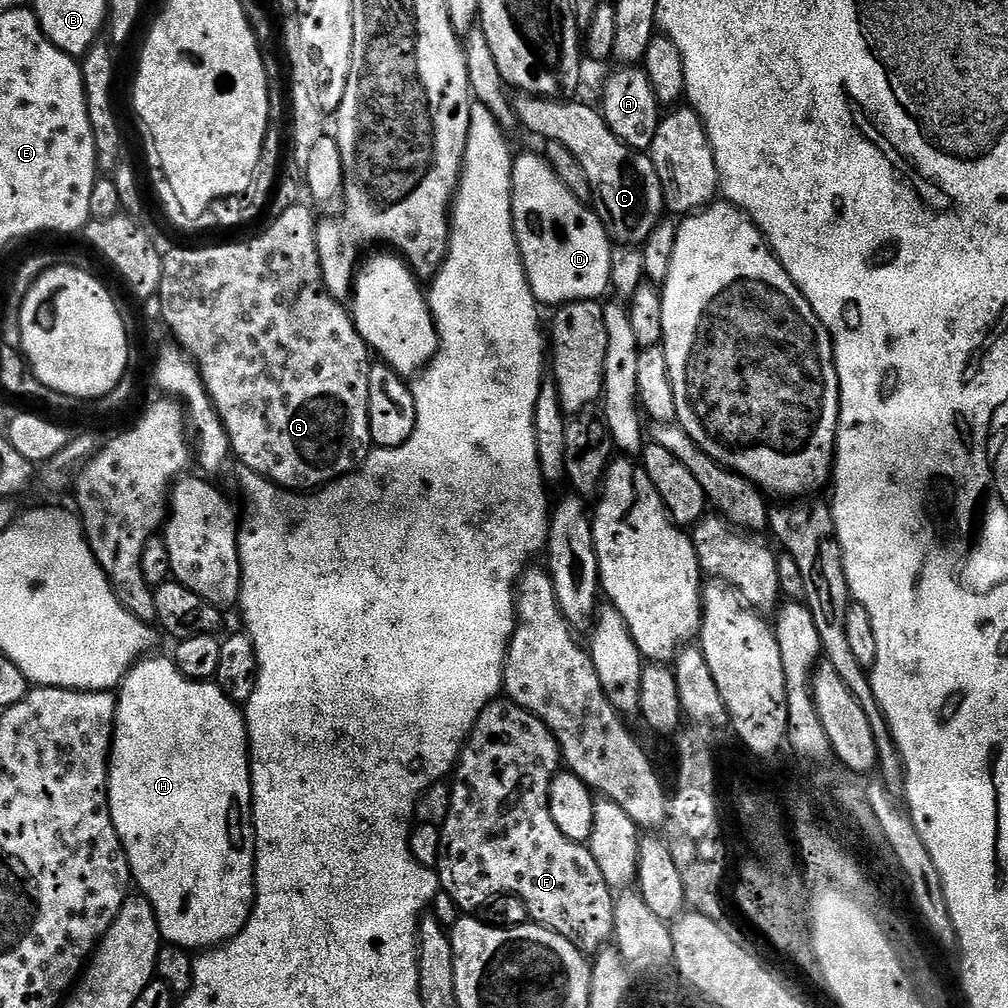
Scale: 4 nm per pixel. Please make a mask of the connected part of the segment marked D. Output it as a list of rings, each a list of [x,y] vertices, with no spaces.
[[[524,152],[512,161],[512,225],[528,285],[541,305],[559,306],[575,300],[600,300],[603,292],[609,291],[613,241],[600,217],[585,201],[574,198],[574,194],[566,190],[562,178],[554,174],[543,155]]]

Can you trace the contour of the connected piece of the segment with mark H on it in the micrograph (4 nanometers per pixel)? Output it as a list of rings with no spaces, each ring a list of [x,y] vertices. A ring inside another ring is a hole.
[[[149,655],[147,658],[141,658],[133,664],[132,669],[124,676],[124,683],[118,689],[118,699],[116,702],[116,735],[112,737],[112,755],[108,762],[108,805],[112,811],[112,824],[118,830],[118,838],[122,842],[124,852],[128,856],[128,869],[132,871],[132,878],[139,895],[145,896],[150,902],[150,906],[156,915],[156,921],[160,927],[161,937],[167,943],[185,950],[200,948],[196,950],[211,950],[219,948],[221,944],[228,943],[239,934],[246,926],[246,922],[252,916],[252,906],[256,898],[256,831],[252,829],[252,765],[250,763],[250,749],[248,746],[248,725],[244,722],[244,713],[237,705],[232,703],[230,698],[221,690],[215,682],[206,680],[191,680],[186,678],[176,665],[175,659],[164,656]]]

